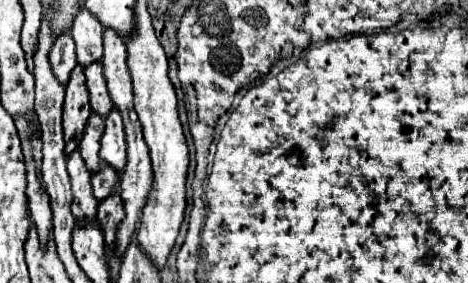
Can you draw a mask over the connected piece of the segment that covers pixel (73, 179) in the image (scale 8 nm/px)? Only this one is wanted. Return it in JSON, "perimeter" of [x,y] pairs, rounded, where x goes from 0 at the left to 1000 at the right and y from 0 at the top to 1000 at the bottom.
{"perimeter":[[[154,541],[145,555],[145,611],[150,611],[150,647],[154,647],[154,753],[167,788],[179,781],[201,781],[205,774],[205,739],[209,710],[197,696],[197,654],[192,654],[192,611],[179,597],[179,569],[171,541]]]}

